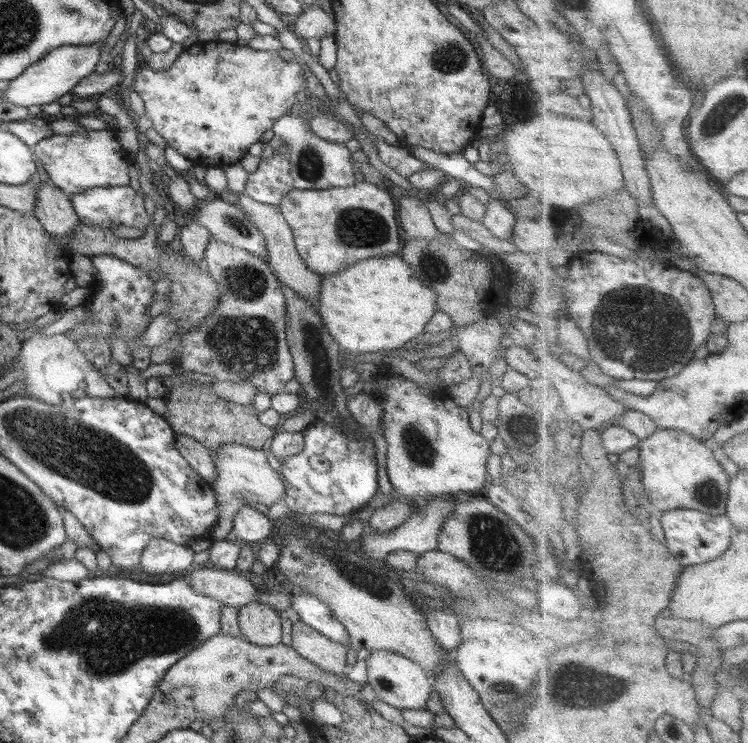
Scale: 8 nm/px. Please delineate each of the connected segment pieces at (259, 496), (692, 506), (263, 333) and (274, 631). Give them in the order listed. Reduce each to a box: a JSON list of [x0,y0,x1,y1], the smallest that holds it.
[[210,444,288,540],[640,429,732,515],[176,238,295,396],[238,602,282,646]]

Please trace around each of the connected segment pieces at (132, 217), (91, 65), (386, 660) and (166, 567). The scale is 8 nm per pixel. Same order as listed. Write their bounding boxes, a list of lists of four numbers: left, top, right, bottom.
[[70,186,150,232],[4,41,105,106],[364,650,434,709],[139,538,194,574]]

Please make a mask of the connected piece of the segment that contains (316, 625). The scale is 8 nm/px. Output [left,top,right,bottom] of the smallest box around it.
[290,592,350,645]

